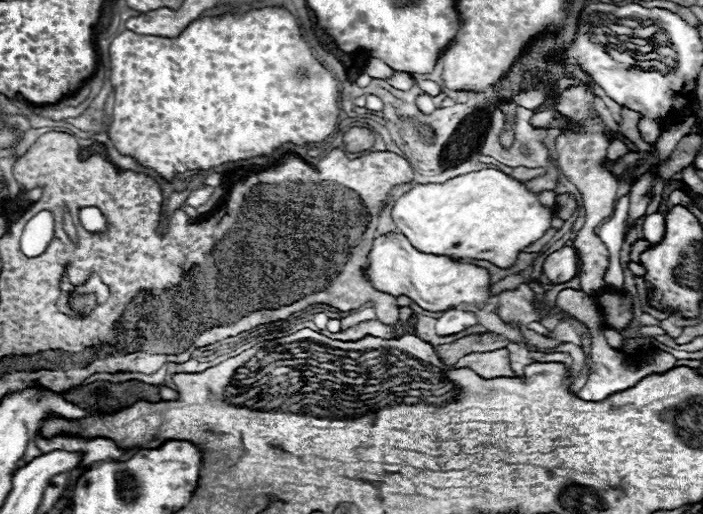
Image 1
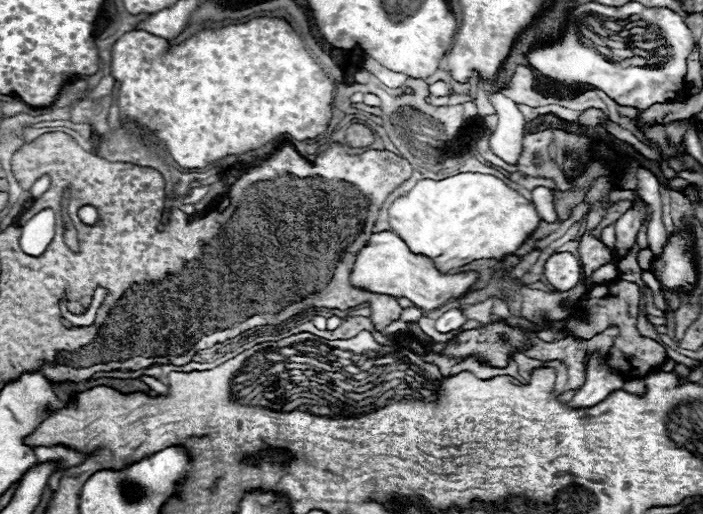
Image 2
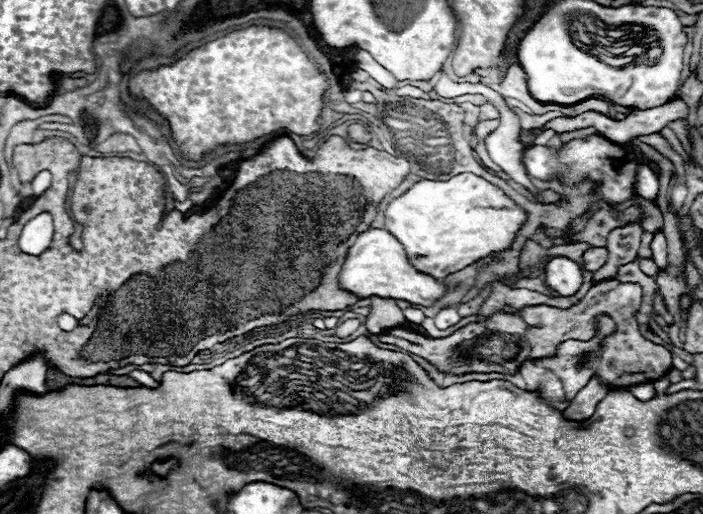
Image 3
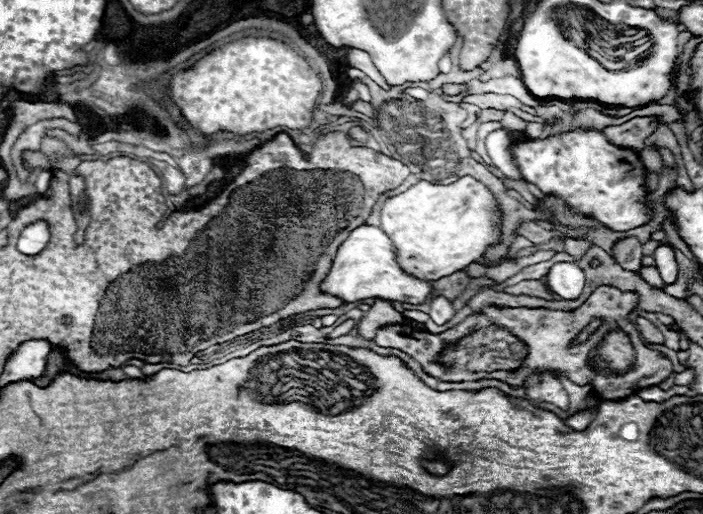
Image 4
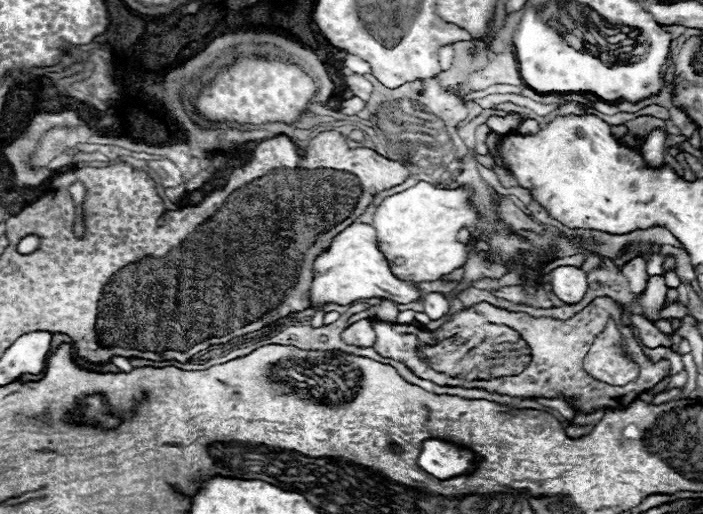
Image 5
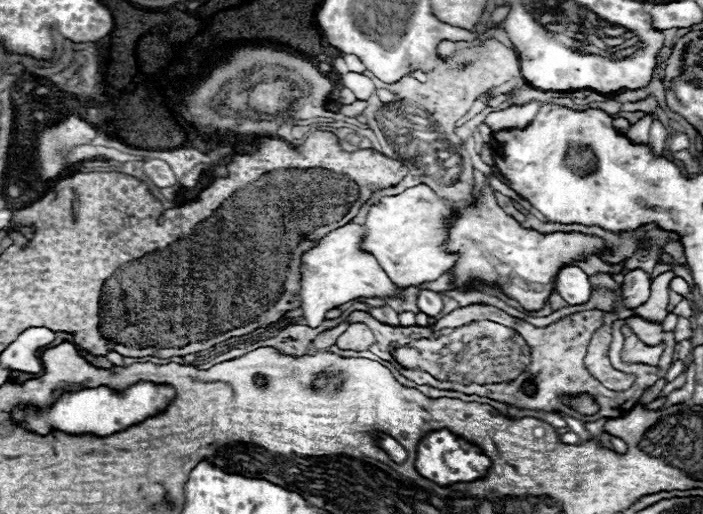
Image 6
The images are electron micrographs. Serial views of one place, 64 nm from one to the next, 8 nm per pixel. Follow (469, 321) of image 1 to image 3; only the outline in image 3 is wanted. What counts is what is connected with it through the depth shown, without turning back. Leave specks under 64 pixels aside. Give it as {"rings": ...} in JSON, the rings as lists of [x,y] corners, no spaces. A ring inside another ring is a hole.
{"rings":[[[448,306],[448,308],[440,310],[440,312],[434,316],[434,322],[436,322],[436,328],[438,328],[438,330],[450,328],[450,326],[454,326],[458,320],[460,320],[460,314],[456,312],[454,306]]]}

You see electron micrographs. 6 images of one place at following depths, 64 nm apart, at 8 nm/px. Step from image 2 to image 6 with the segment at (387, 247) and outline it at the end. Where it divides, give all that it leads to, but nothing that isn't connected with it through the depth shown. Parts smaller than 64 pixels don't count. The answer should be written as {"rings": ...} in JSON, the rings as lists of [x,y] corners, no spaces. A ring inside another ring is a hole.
{"rings":[[[346,224],[324,236],[310,252],[302,256],[302,310],[310,328],[322,324],[328,310],[358,298],[396,298],[402,290],[392,284],[374,254],[360,250],[366,230],[362,224]]]}

